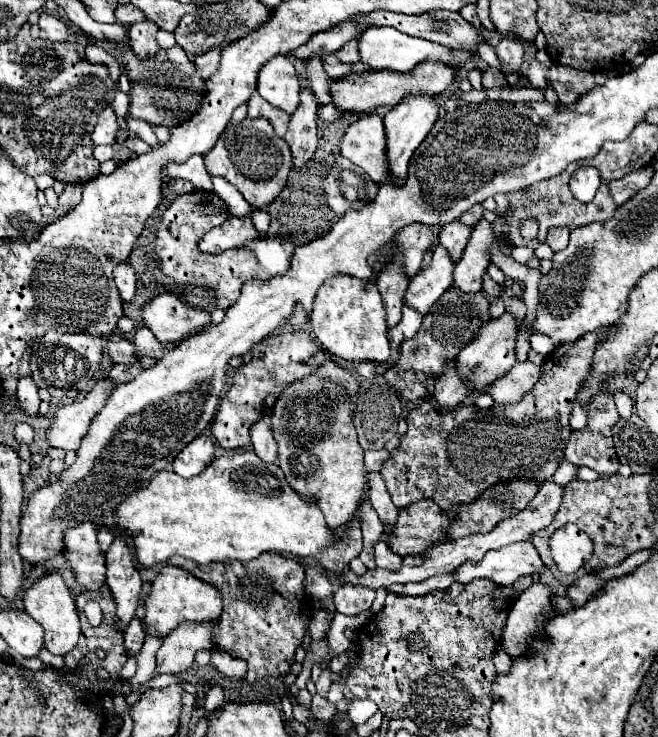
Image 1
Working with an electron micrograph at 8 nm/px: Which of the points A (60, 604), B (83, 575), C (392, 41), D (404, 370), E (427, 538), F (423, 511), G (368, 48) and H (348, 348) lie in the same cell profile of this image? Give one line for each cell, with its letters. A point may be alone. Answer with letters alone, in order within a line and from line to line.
A
B
C G
D
E F
H

